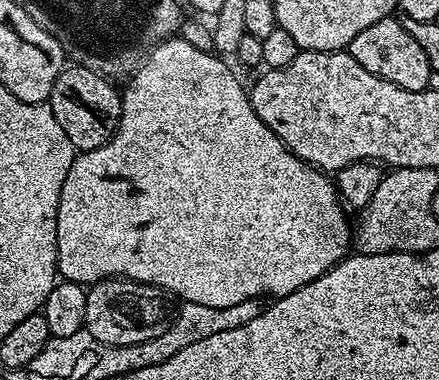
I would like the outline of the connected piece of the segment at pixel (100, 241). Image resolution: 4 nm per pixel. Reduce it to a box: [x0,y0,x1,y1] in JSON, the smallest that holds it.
[56,35,354,307]

